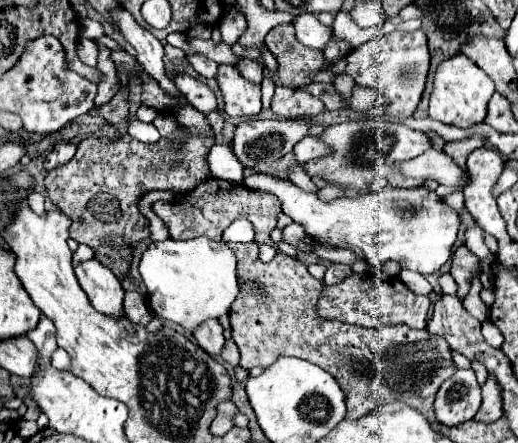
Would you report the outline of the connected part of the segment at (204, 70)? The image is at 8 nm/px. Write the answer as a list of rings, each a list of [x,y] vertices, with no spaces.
[[[188,54],[188,62],[192,64],[192,68],[200,76],[204,76],[204,78],[214,78],[216,76],[218,64],[216,62],[210,62],[206,56],[202,56],[202,54]]]

